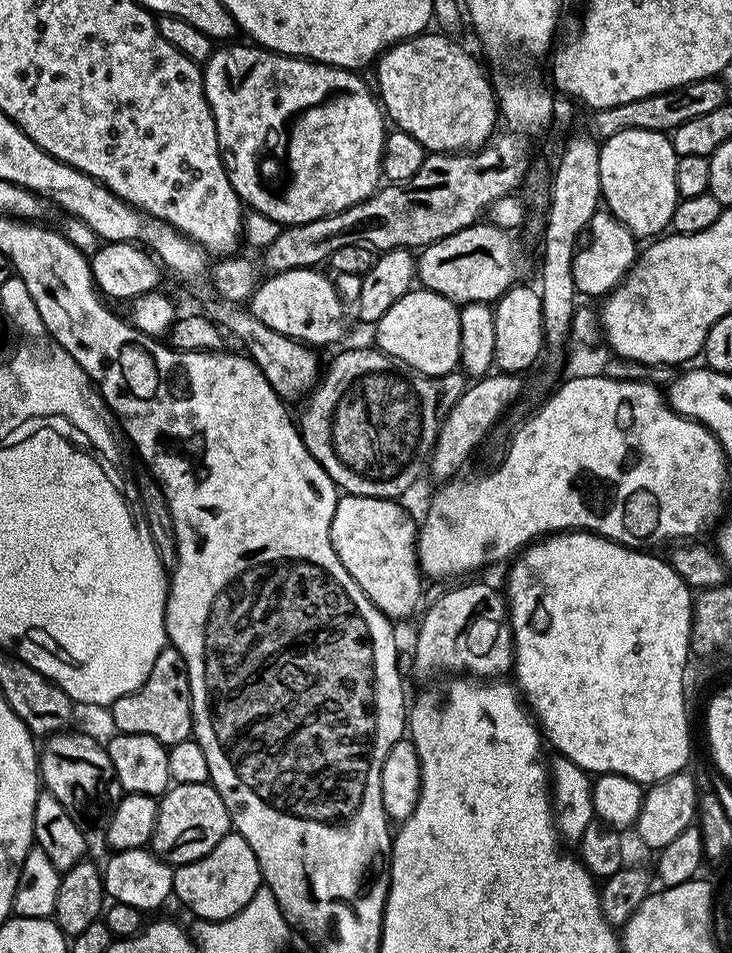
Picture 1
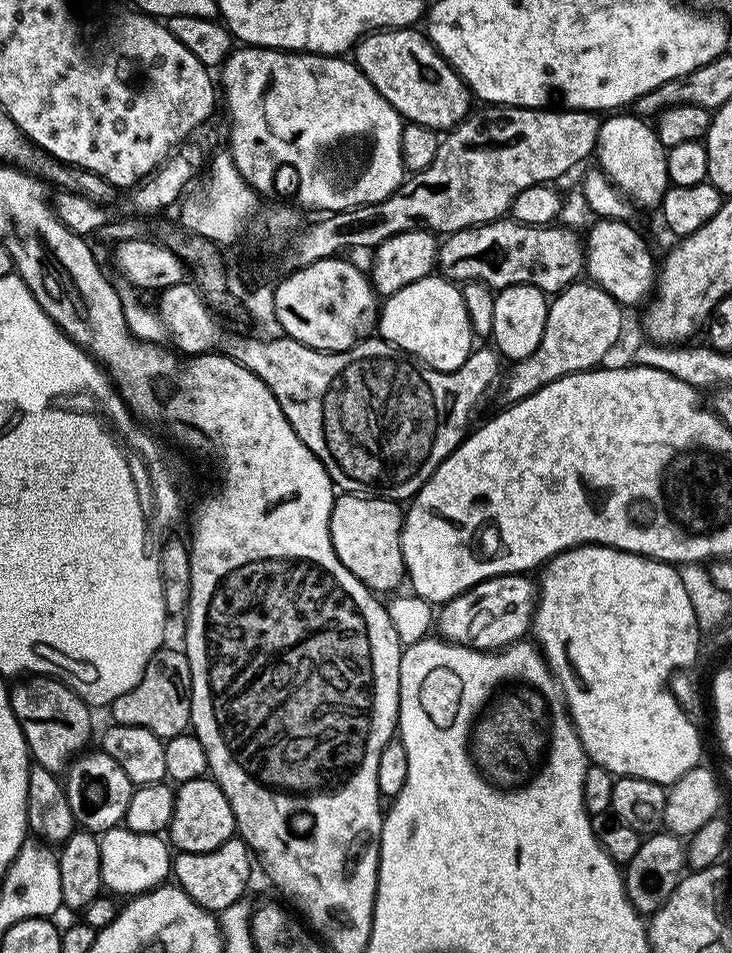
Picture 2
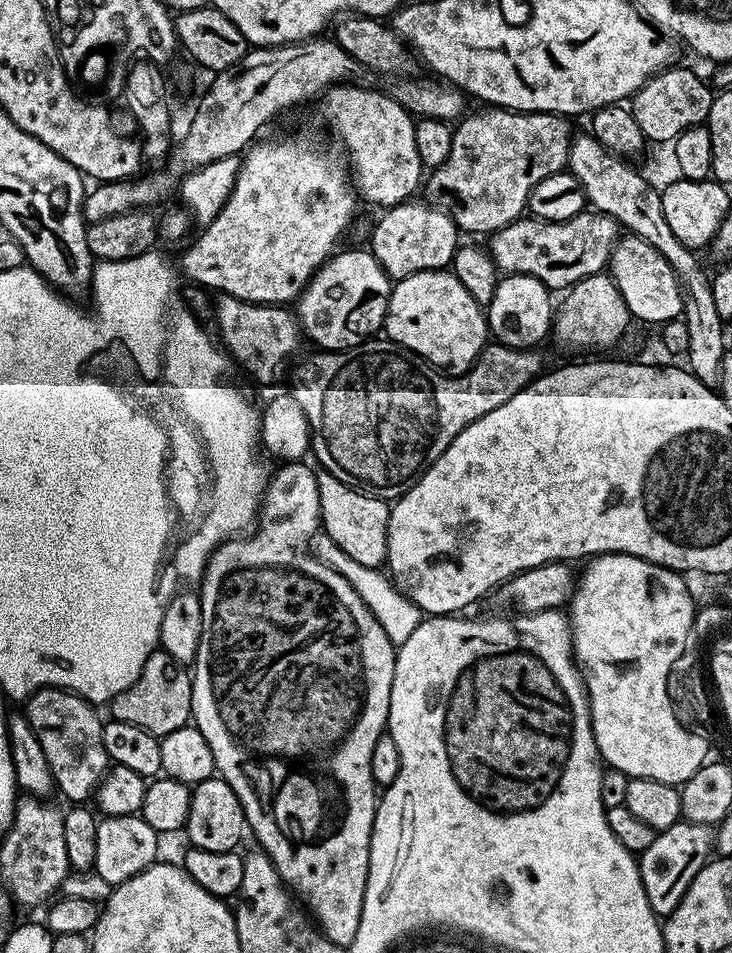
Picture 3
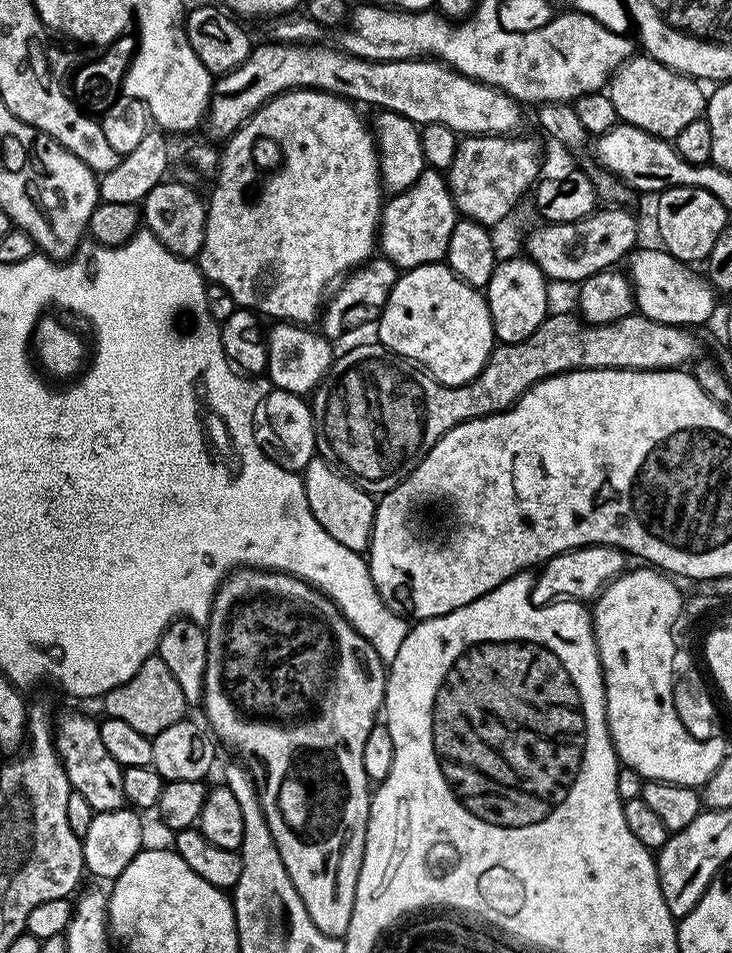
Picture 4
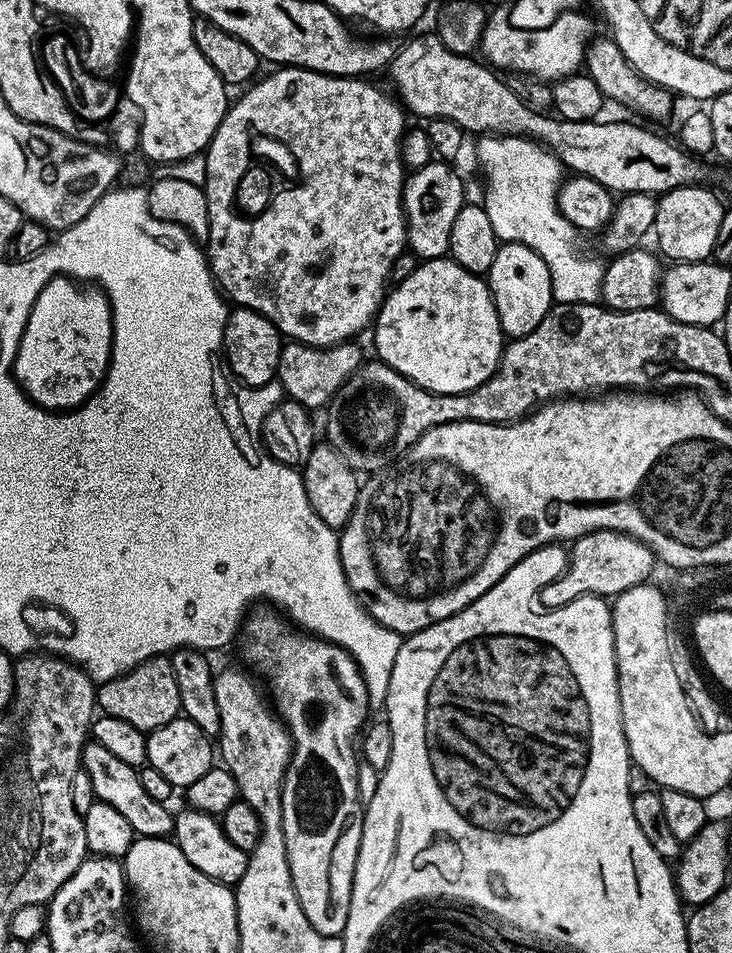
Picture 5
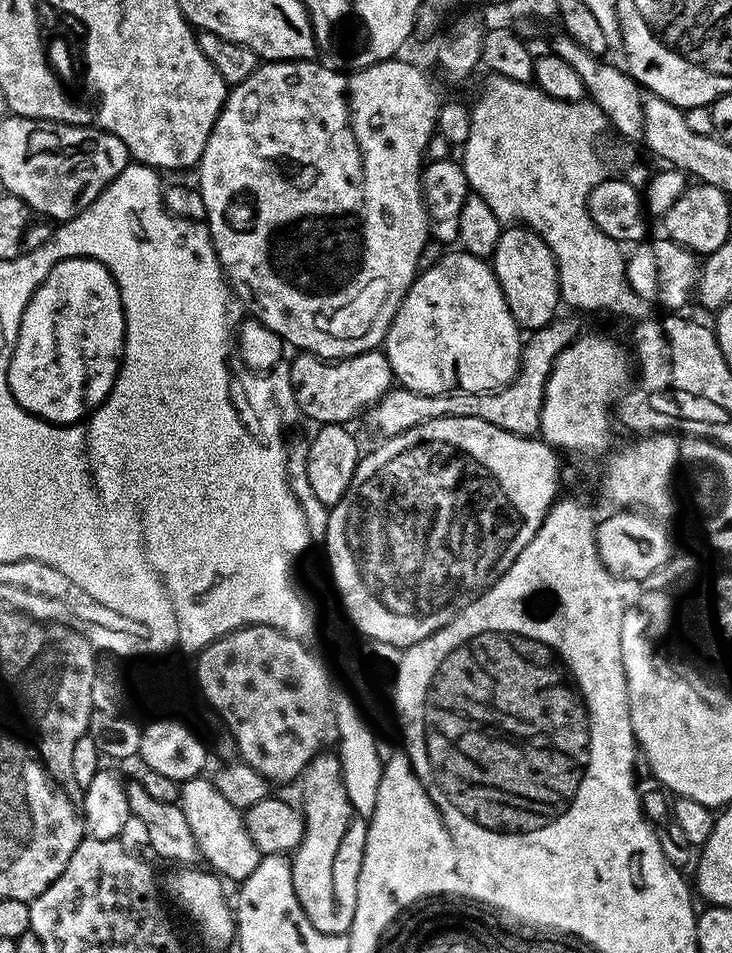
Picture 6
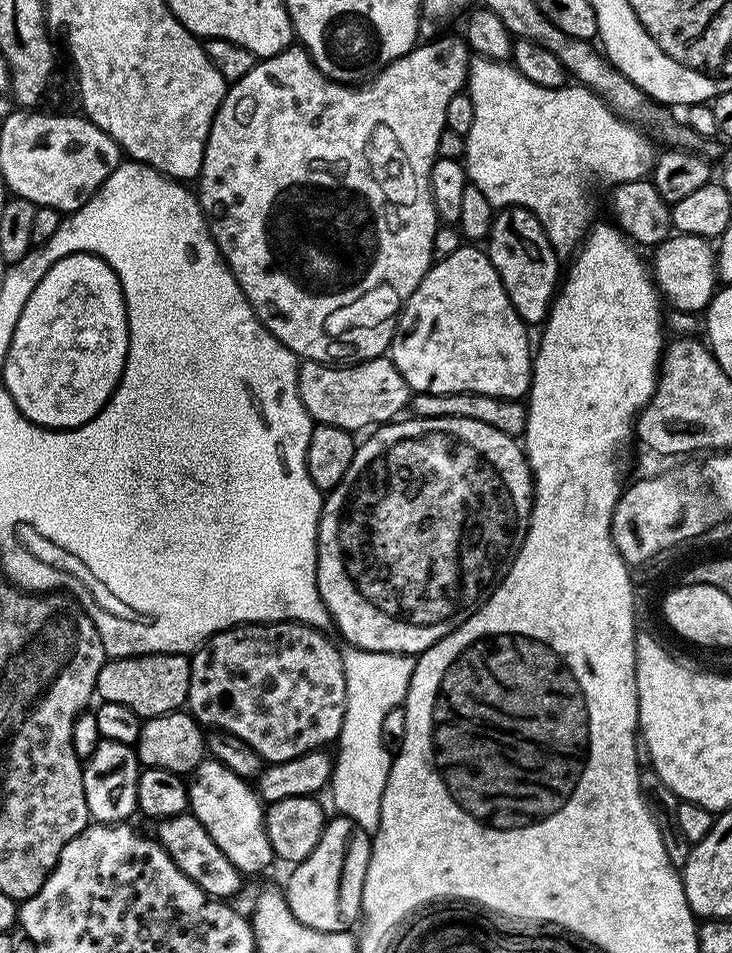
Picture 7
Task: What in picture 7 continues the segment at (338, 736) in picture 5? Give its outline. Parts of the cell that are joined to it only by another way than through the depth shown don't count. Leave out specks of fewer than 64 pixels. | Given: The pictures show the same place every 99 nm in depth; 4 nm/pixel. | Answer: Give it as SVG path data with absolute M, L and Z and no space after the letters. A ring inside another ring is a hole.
M339 814L333 815L333 817L333 820L331 817L325 823L322 838L318 838L318 846L314 846L311 854L301 864L295 865L289 871L292 873L288 876L286 895L294 918L298 918L298 922L302 922L302 926L310 926L314 930L323 932L346 932L353 927L351 924L355 920L357 923L362 916L360 910L362 886L366 882L366 866L370 862L372 841L370 833L359 828L350 818Z

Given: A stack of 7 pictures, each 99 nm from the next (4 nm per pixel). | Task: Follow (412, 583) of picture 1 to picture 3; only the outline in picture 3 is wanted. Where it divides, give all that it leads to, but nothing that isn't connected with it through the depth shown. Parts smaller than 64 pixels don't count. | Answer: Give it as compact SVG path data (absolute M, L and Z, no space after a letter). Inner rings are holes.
M323 470L316 472L316 482L323 535L329 536L347 556L354 558L354 562L358 562L358 566L380 568L388 558L389 501L380 499L379 495L351 488L348 484L343 484L338 478L334 478L329 472Z

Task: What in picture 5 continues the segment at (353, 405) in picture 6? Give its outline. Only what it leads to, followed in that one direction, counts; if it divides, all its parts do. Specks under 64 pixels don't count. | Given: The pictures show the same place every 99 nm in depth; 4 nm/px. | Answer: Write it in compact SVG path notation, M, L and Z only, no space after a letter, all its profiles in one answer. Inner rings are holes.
M288 342L281 350L278 376L283 381L282 388L287 399L296 400L309 410L317 410L316 408L320 407L323 409L331 401L337 390L356 373L361 363L360 348L356 342L334 344L331 348L316 348L312 344Z

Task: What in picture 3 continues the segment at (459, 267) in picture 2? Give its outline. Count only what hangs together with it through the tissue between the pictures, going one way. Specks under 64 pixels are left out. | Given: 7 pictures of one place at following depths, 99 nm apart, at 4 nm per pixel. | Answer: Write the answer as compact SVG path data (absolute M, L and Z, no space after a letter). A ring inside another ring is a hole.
M585 210L574 218L562 222L521 218L515 220L513 224L508 224L505 228L499 228L497 232L491 233L490 253L494 264L501 273L513 276L533 276L550 290L553 288L569 289L582 278L601 275L609 267L612 251L621 235L622 228L614 218L595 210Z

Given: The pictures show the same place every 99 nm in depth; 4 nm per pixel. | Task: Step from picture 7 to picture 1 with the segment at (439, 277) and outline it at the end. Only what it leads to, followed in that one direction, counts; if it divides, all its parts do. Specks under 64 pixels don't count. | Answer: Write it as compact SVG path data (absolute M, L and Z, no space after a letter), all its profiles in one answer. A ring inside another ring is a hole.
M423 286L405 293L374 325L375 347L398 358L415 372L444 376L457 371L460 363L460 309L442 294Z

